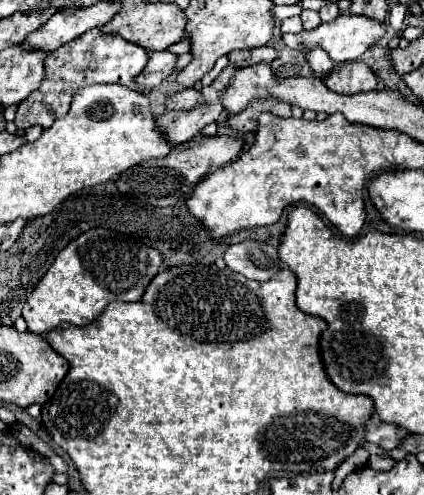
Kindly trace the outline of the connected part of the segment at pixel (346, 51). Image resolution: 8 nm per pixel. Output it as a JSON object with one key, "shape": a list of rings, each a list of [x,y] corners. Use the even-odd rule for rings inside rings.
{"shape":[[[338,16],[328,24],[320,24],[318,28],[310,30],[310,32],[300,32],[300,34],[284,34],[284,44],[296,52],[302,54],[302,46],[322,46],[324,52],[328,52],[328,56],[332,58],[332,62],[340,64],[340,62],[352,62],[358,60],[372,44],[376,44],[386,32],[386,24],[374,22],[370,18],[364,16]]]}

